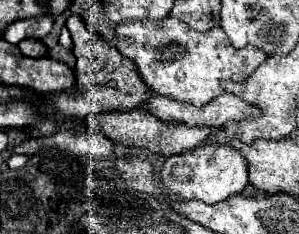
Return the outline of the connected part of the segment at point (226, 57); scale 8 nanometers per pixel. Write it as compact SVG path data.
M164 18L160 22L124 22L116 28L114 46L120 54L128 56L136 64L142 80L156 94L188 100L194 106L204 106L212 98L224 94L226 90L220 86L222 80L246 82L246 78L264 60L270 58L254 46L230 46L228 36L220 26L216 26L216 30L208 34L202 34L174 18Z

